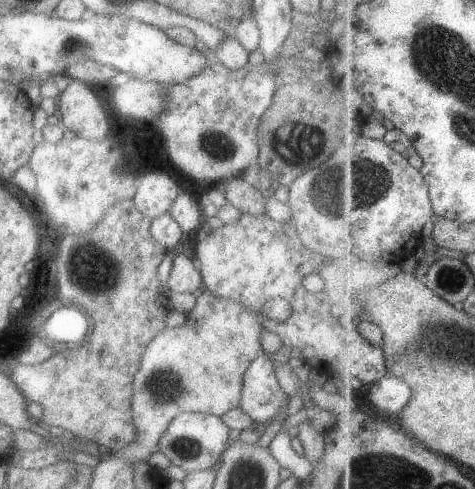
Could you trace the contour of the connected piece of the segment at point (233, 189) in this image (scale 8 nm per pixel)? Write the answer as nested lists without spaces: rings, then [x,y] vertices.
[[[239,175],[223,180],[222,185],[226,202],[237,208],[239,212],[247,212],[253,216],[265,212],[266,199],[261,196],[255,185],[249,185]]]

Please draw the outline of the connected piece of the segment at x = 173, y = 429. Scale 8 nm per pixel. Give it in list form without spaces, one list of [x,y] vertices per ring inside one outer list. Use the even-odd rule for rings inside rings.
[[[207,413],[177,414],[165,428],[163,436],[159,438],[159,452],[163,454],[171,464],[181,468],[185,473],[211,469],[223,455],[229,442],[229,428],[219,420],[218,416]]]

